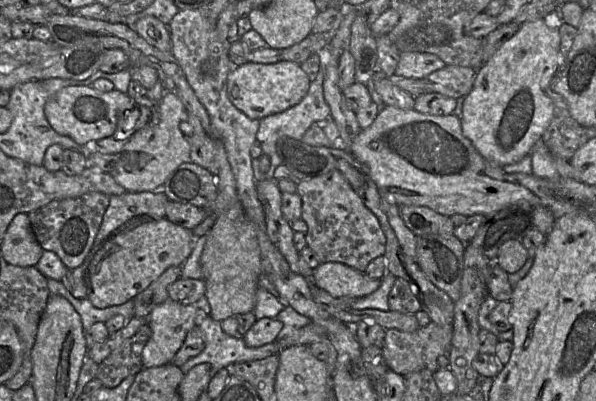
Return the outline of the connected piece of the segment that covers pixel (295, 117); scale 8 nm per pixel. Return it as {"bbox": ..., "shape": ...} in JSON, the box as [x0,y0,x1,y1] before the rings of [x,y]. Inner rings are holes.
{"bbox":[256,53,331,179],"shape":[[[322,53],[322,67],[320,68],[316,79],[311,81],[305,97],[296,105],[287,110],[269,115],[260,119],[259,128],[256,134],[256,140],[260,143],[262,154],[270,158],[271,165],[268,171],[269,179],[273,178],[275,169],[281,165],[281,157],[277,153],[277,144],[283,137],[289,137],[296,140],[302,140],[306,130],[312,123],[324,123],[331,118],[330,107],[324,99],[323,84],[325,79],[325,56]]]}

